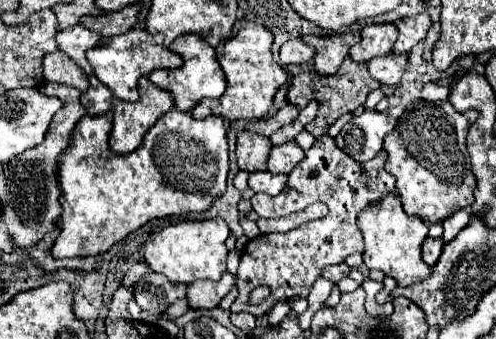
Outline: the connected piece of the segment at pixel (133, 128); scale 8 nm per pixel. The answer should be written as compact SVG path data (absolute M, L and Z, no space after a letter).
M139 78L139 100L137 102L125 102L125 100L119 100L119 98L113 98L113 112L115 112L115 118L113 118L113 130L111 130L111 140L109 140L109 146L113 152L117 154L127 154L127 152L133 152L135 148L139 148L139 144L143 142L143 136L145 132L169 110L173 108L173 96L171 92L151 84L149 78Z

